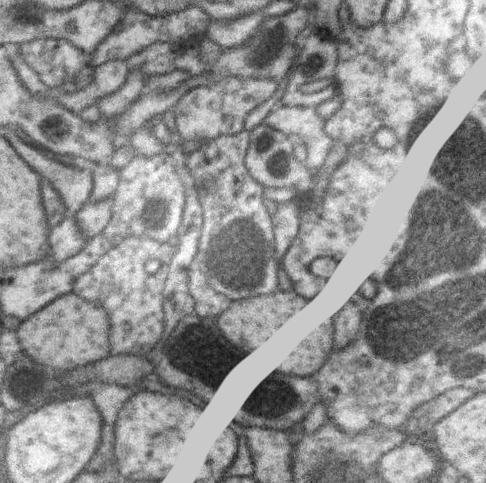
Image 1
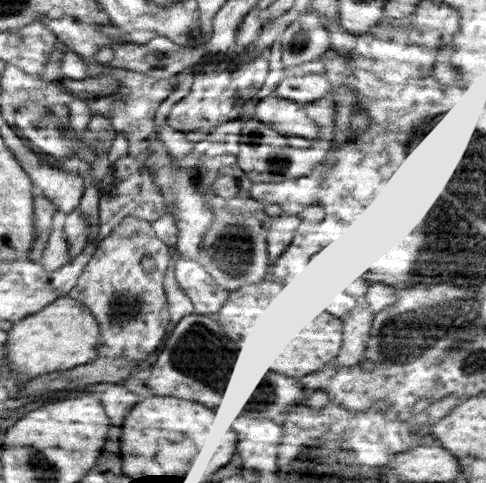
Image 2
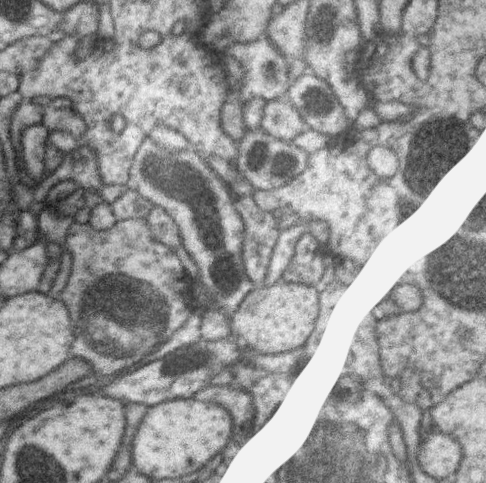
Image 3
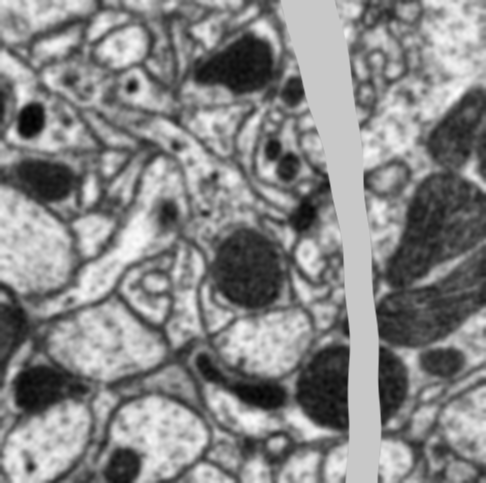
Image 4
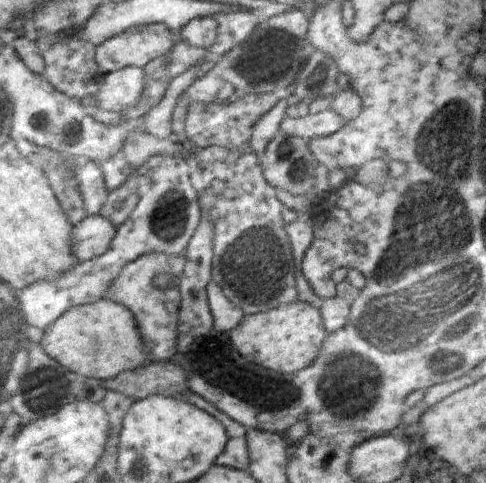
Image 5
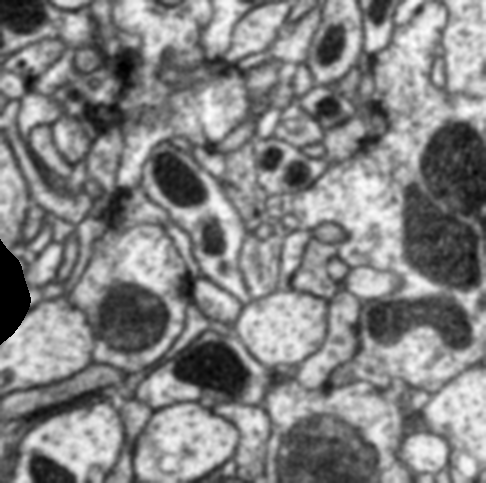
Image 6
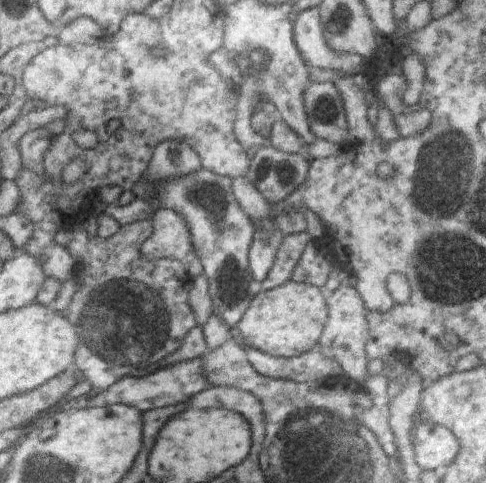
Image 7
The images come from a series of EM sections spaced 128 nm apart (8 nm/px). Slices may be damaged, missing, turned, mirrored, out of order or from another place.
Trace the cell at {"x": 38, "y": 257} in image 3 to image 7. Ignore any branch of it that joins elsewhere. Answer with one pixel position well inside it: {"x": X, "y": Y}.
{"x": 18, "y": 285}

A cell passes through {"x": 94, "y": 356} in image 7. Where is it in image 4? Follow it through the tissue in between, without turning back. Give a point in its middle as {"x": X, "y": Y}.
{"x": 156, "y": 310}

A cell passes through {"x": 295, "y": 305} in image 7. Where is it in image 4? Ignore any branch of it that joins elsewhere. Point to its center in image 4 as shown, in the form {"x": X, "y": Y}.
{"x": 270, "y": 346}

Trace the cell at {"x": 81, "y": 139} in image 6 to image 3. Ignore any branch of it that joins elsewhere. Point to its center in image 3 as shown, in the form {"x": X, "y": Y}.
{"x": 180, "y": 83}

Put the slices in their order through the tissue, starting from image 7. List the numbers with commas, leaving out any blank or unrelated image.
7, 3, 6, 2, 1, 5, 4

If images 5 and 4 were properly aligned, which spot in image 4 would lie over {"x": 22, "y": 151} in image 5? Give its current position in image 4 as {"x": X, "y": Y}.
{"x": 2, "y": 153}

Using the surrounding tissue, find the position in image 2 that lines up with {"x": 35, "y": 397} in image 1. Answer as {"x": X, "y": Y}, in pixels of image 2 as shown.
{"x": 35, "y": 396}

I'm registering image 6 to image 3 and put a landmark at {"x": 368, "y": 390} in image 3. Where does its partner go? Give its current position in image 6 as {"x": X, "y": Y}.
{"x": 356, "y": 380}

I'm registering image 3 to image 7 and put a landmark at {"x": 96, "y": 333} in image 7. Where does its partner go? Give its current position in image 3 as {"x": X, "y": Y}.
{"x": 88, "y": 327}

